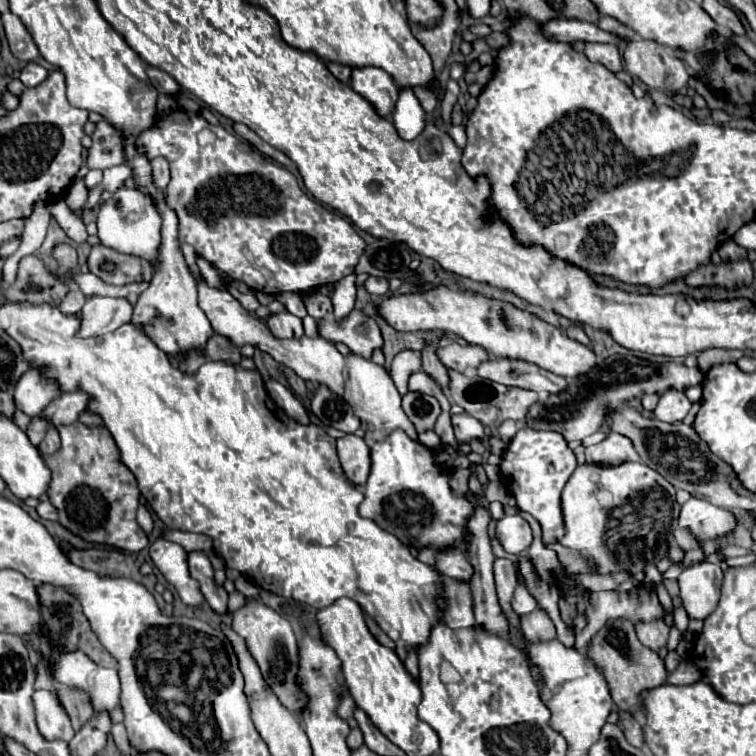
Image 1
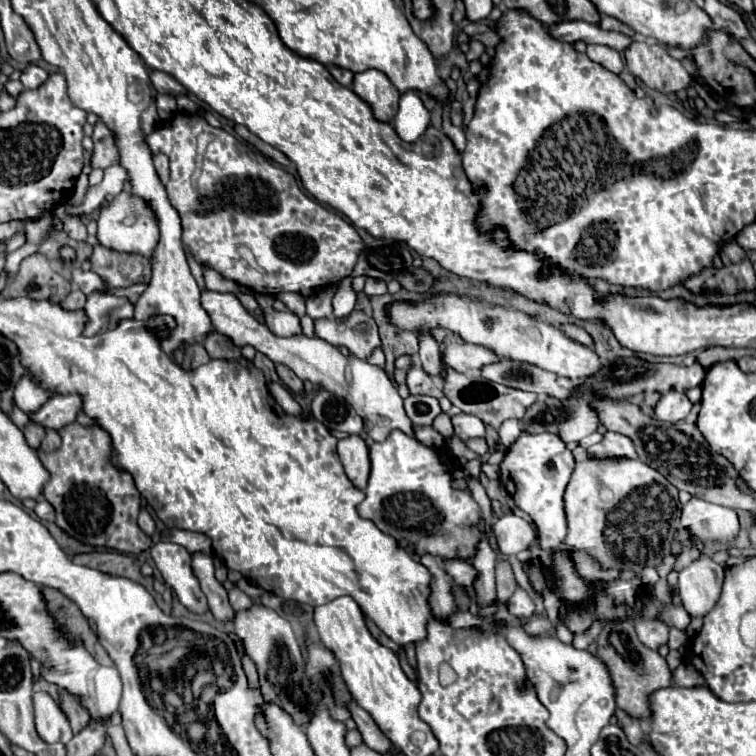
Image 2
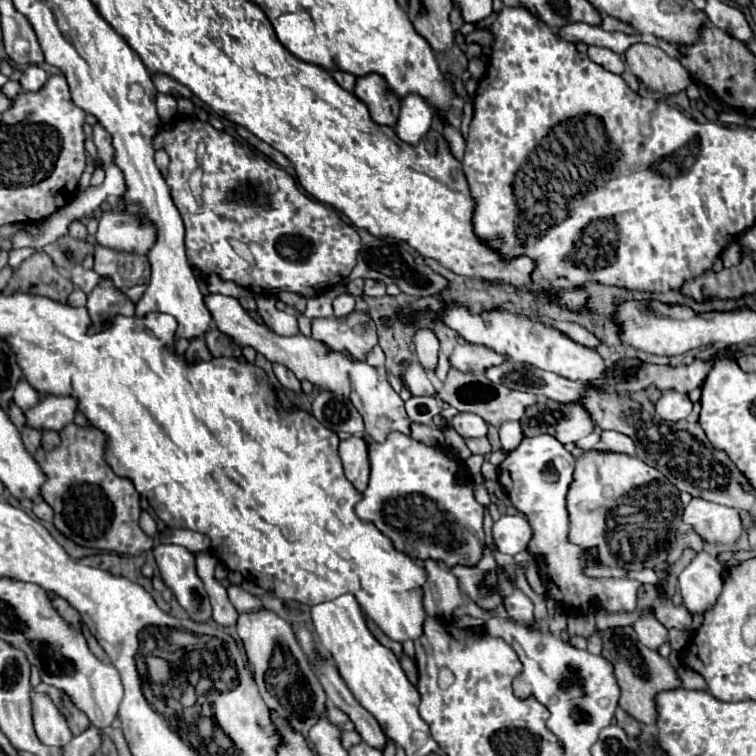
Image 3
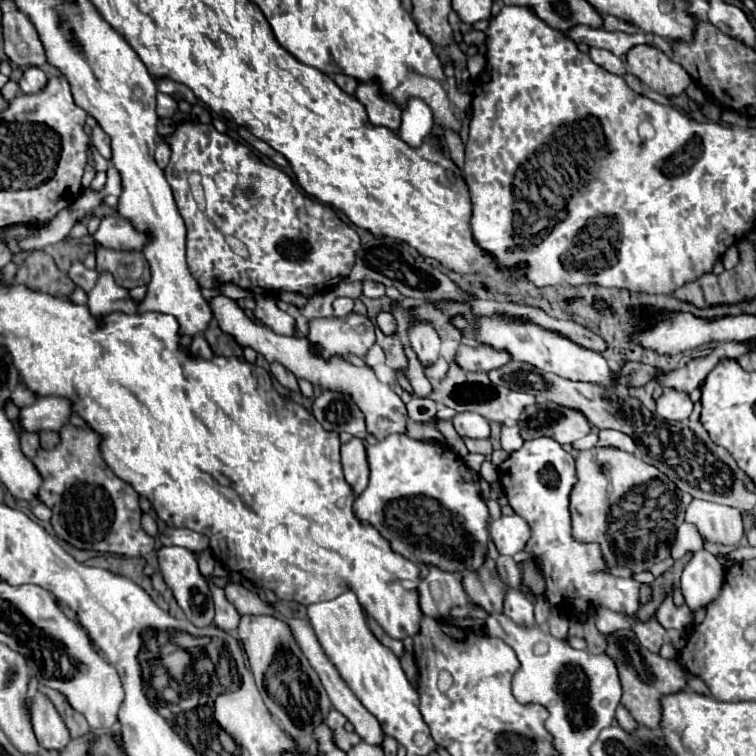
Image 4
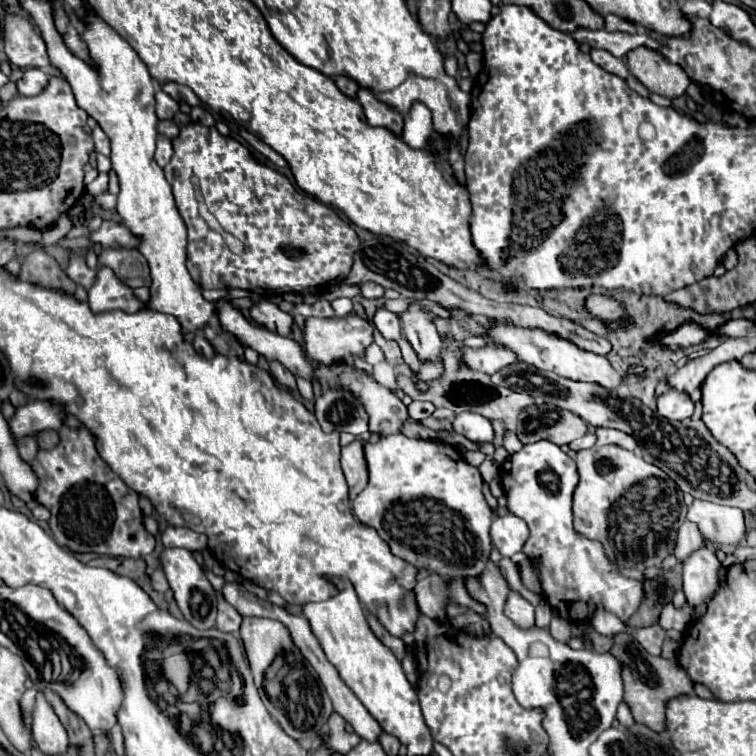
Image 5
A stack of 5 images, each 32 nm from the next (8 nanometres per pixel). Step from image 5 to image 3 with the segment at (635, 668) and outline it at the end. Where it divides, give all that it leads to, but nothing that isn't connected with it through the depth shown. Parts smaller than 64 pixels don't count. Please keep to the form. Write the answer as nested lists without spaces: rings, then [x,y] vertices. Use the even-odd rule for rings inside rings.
[[[632,626],[602,630],[600,638],[602,638],[602,656],[606,656],[606,660],[610,660],[610,664],[614,664],[614,676],[620,686],[618,706],[622,710],[626,710],[638,722],[654,724],[656,722],[654,696],[662,690],[672,690],[672,688],[680,686],[676,668],[672,668],[670,662],[666,658],[662,658],[658,652],[640,644],[638,636],[634,636]]]

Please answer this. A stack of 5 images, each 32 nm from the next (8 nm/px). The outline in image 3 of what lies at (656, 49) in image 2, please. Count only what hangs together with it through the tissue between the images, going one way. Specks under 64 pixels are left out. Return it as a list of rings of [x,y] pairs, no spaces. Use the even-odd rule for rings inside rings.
[[[638,42],[632,44],[624,56],[630,72],[640,78],[646,88],[664,96],[678,94],[692,82],[690,72],[658,46]]]

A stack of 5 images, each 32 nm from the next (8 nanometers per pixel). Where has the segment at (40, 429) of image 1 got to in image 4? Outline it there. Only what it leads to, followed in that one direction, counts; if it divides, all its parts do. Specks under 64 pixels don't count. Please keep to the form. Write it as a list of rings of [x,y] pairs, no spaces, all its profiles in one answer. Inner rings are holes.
[[[22,432],[20,434],[20,442],[22,442],[22,450],[28,458],[34,458],[36,456],[36,450],[40,446],[40,438],[38,438],[38,432]]]

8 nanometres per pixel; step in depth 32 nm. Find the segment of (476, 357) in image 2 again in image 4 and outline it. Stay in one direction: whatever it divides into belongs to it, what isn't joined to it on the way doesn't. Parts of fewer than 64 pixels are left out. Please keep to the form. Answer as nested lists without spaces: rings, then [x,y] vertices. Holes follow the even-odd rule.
[[[458,346],[456,354],[454,354],[454,362],[468,372],[490,372],[494,368],[504,366],[506,362],[510,362],[510,354],[508,352],[500,352],[494,350],[490,346]]]

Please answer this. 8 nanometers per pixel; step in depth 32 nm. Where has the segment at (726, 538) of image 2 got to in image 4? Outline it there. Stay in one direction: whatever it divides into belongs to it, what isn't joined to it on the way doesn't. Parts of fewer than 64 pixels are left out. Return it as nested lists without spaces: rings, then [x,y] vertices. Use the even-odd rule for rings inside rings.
[[[692,500],[688,504],[686,522],[694,524],[708,542],[736,546],[744,534],[740,510],[706,500]]]

